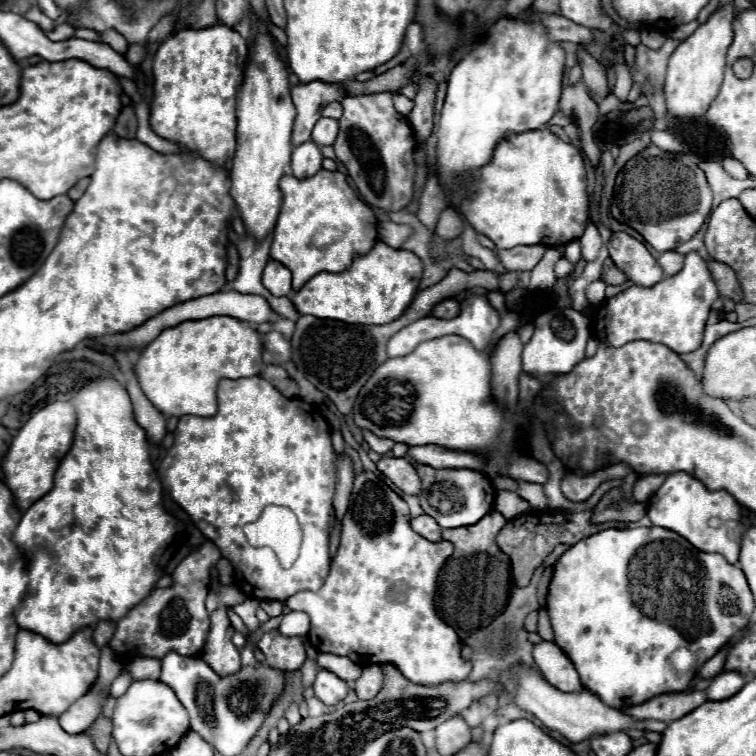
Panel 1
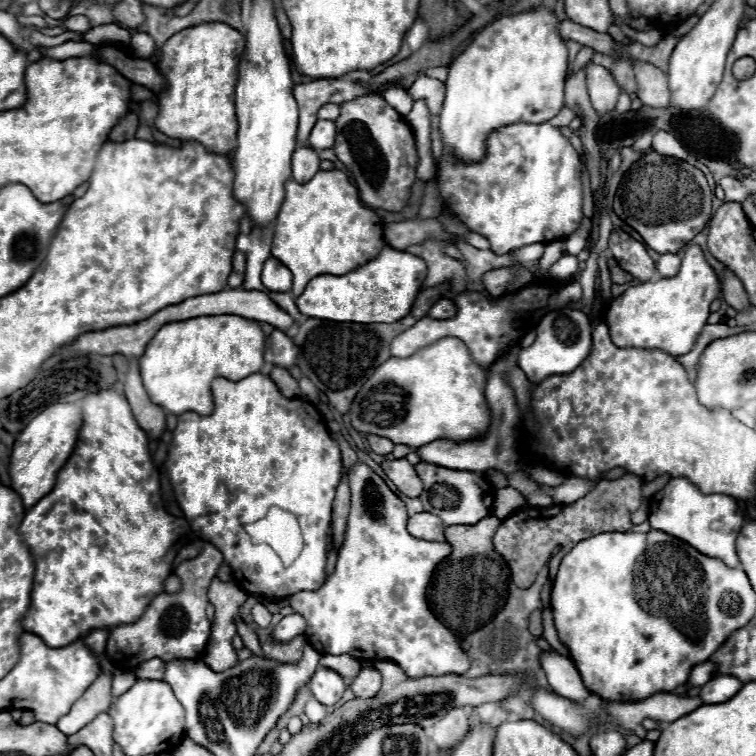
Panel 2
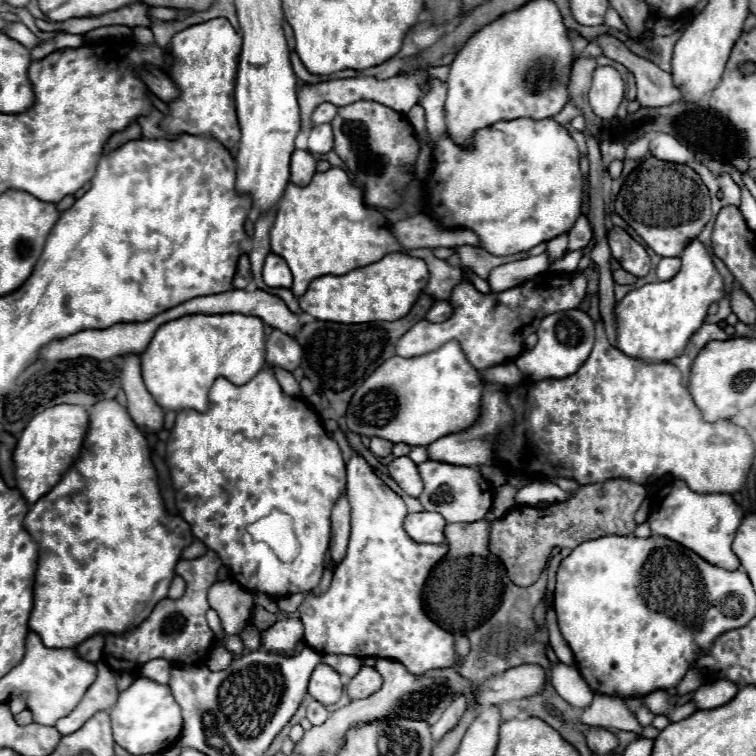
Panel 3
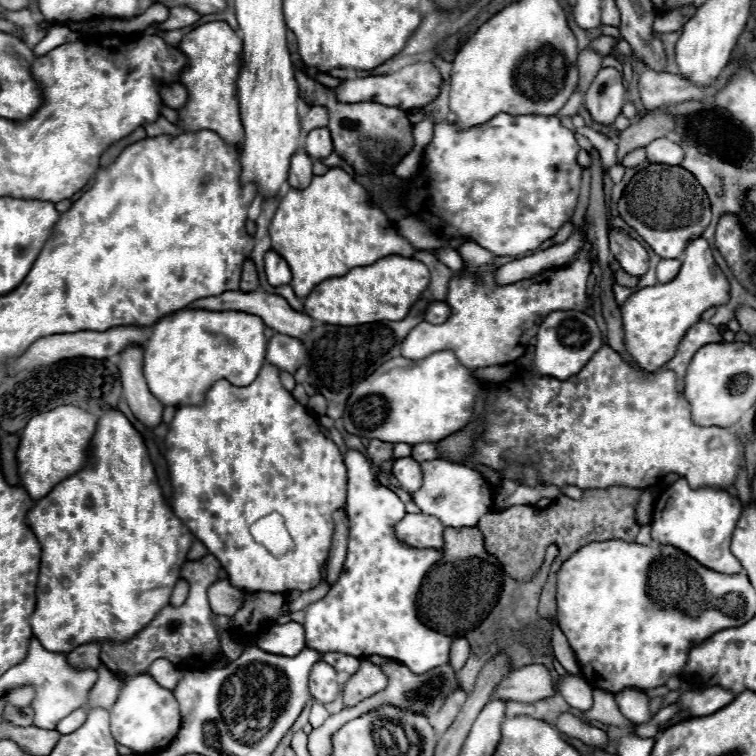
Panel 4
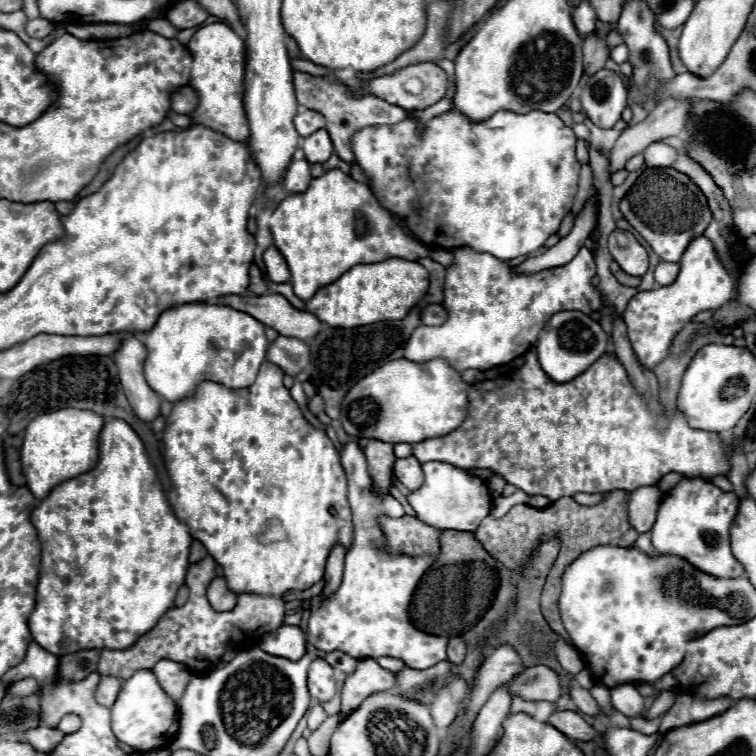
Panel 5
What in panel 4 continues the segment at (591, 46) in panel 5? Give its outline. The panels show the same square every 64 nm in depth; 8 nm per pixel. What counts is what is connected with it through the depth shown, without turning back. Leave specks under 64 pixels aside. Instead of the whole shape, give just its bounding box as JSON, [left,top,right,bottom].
[578,46,602,90]

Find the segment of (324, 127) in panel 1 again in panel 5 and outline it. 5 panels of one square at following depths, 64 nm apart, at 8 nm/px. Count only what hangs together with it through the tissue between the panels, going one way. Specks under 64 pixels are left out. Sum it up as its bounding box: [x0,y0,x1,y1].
[302,130,334,164]

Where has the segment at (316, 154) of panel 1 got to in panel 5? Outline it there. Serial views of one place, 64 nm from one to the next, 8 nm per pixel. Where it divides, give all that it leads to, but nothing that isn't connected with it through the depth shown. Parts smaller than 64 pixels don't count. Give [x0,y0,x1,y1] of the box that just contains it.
[282,160,312,194]

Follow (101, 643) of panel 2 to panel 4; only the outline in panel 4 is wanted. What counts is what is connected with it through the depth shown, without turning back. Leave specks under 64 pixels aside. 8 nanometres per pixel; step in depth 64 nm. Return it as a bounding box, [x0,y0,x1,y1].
[66,644,100,670]

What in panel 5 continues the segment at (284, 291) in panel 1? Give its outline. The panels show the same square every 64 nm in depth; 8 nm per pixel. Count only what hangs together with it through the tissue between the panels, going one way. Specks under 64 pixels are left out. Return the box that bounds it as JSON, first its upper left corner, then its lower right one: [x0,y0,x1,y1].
[264,246,290,284]

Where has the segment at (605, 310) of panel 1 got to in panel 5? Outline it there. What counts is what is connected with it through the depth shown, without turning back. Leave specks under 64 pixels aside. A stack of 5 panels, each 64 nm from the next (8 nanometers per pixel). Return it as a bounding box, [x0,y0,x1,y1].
[624,236,734,368]

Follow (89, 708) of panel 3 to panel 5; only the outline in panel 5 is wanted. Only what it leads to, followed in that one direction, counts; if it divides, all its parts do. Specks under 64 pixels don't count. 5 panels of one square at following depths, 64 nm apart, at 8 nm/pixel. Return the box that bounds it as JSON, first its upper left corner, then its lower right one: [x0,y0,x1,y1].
[58,676,122,734]

